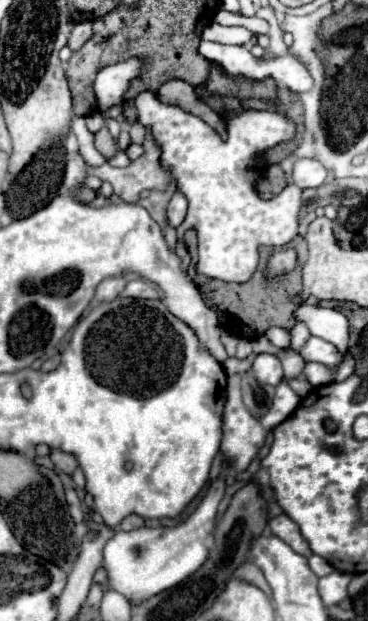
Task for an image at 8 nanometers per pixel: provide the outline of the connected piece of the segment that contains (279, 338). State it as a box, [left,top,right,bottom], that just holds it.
[266,328,290,348]

